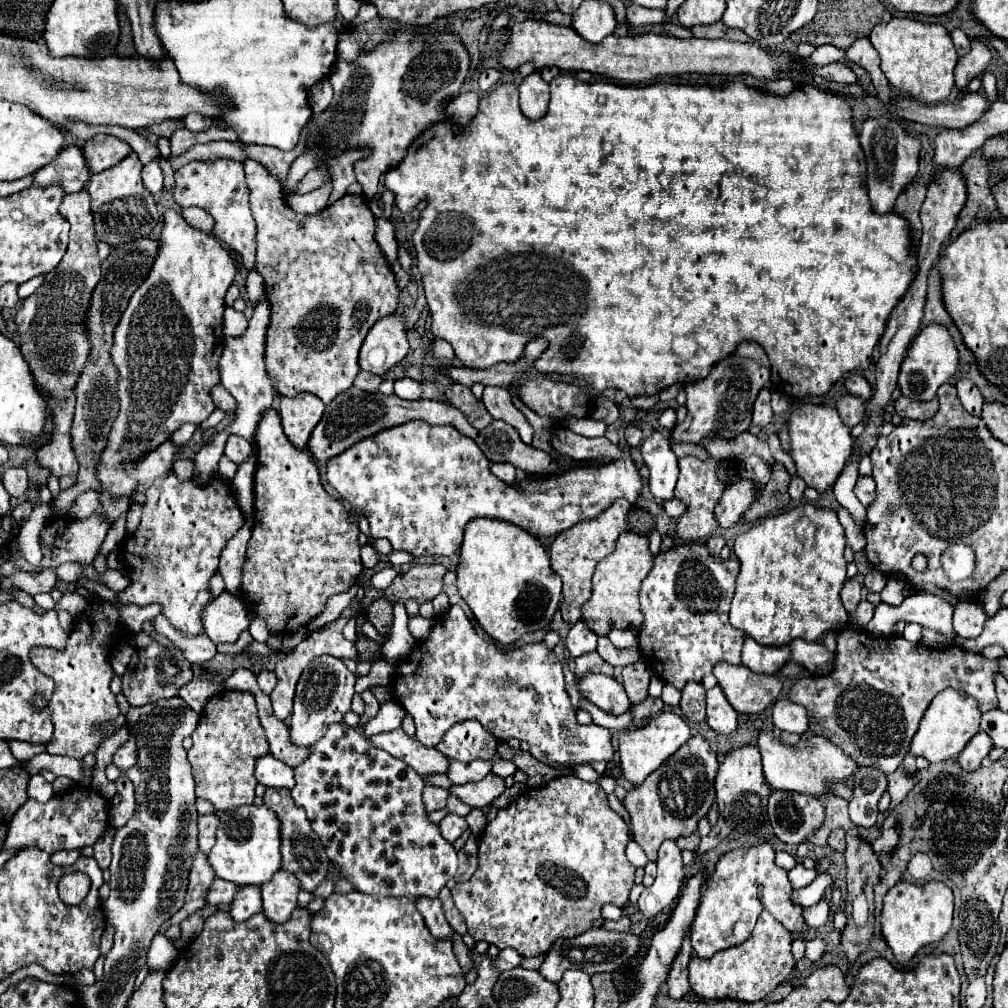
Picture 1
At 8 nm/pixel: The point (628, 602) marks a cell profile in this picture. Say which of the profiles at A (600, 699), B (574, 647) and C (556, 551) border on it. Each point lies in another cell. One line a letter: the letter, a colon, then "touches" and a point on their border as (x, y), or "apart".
A: apart
B: touches (589, 627)
C: touches (598, 562)

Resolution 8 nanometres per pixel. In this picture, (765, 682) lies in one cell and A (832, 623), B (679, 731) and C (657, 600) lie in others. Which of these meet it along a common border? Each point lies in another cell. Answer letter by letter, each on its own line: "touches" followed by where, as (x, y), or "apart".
A: apart
B: apart
C: touches (725, 662)

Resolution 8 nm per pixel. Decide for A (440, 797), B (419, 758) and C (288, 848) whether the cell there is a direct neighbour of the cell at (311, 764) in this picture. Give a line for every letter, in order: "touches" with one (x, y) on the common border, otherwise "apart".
A: touches (422, 800)
B: touches (395, 757)
C: touches (312, 828)

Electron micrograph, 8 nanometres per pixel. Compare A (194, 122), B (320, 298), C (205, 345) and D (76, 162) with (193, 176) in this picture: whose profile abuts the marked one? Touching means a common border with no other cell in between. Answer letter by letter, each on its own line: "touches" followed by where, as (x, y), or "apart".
A: apart
B: touches (251, 213)
C: touches (217, 237)
D: apart

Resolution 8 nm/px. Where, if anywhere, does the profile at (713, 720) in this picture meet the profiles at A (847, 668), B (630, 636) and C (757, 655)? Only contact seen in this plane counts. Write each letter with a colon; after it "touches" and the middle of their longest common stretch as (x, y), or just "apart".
A: apart
B: apart
C: apart

